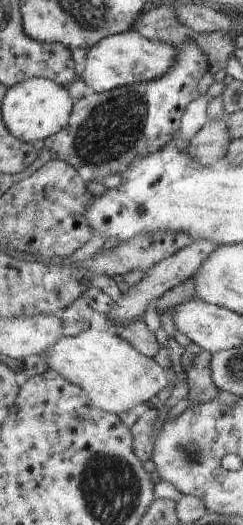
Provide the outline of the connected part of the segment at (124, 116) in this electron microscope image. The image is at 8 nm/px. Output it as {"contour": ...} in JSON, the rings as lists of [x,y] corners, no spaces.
{"contour":[[[187,41],[177,49],[176,63],[165,76],[111,92],[94,92],[76,101],[69,126],[44,141],[38,161],[25,171],[25,177],[34,175],[49,161],[62,160],[75,168],[85,182],[102,183],[109,174],[122,177],[137,157],[168,145],[180,133],[188,106],[201,97],[201,79],[211,72],[208,56],[195,41]]]}

